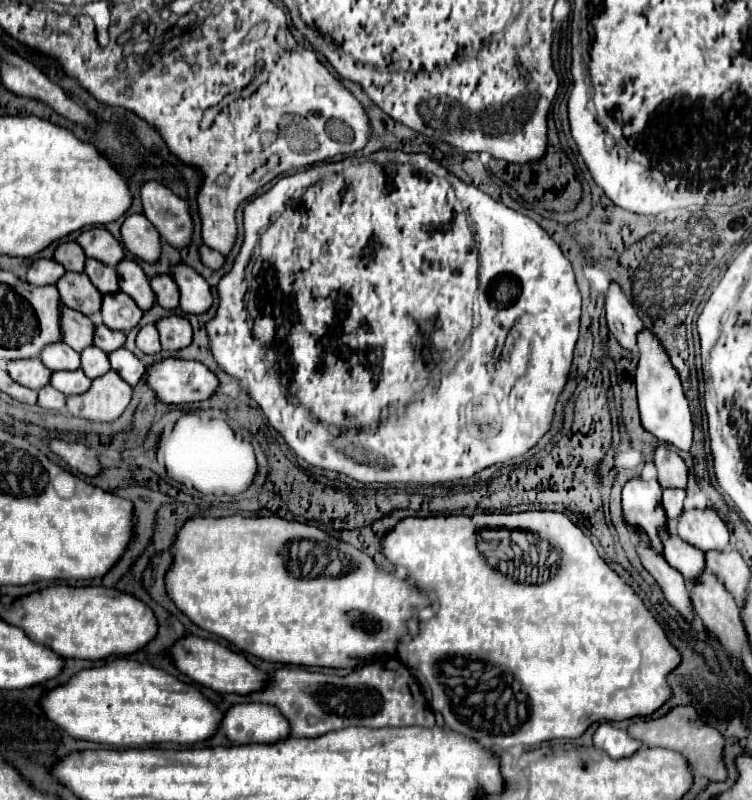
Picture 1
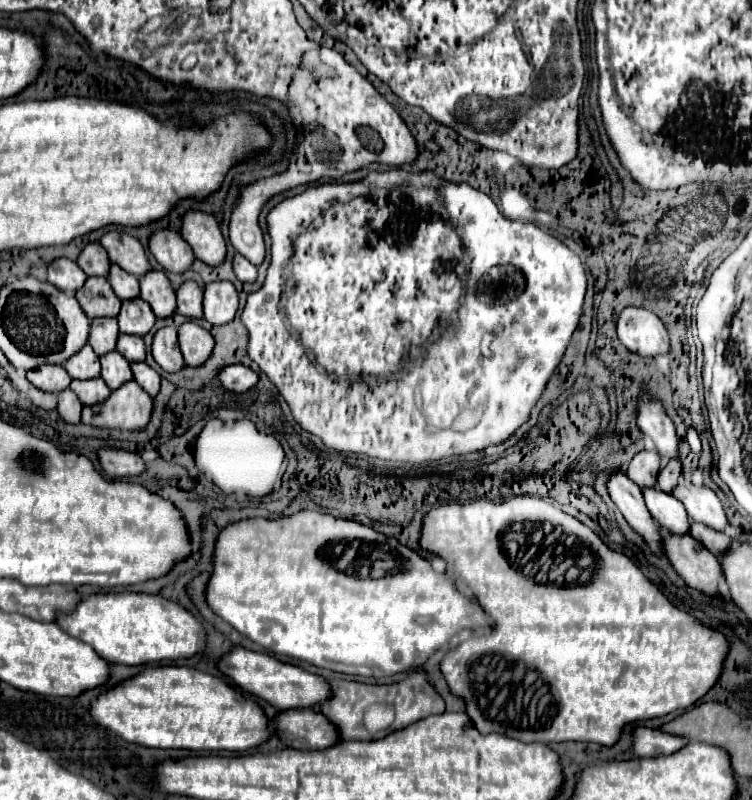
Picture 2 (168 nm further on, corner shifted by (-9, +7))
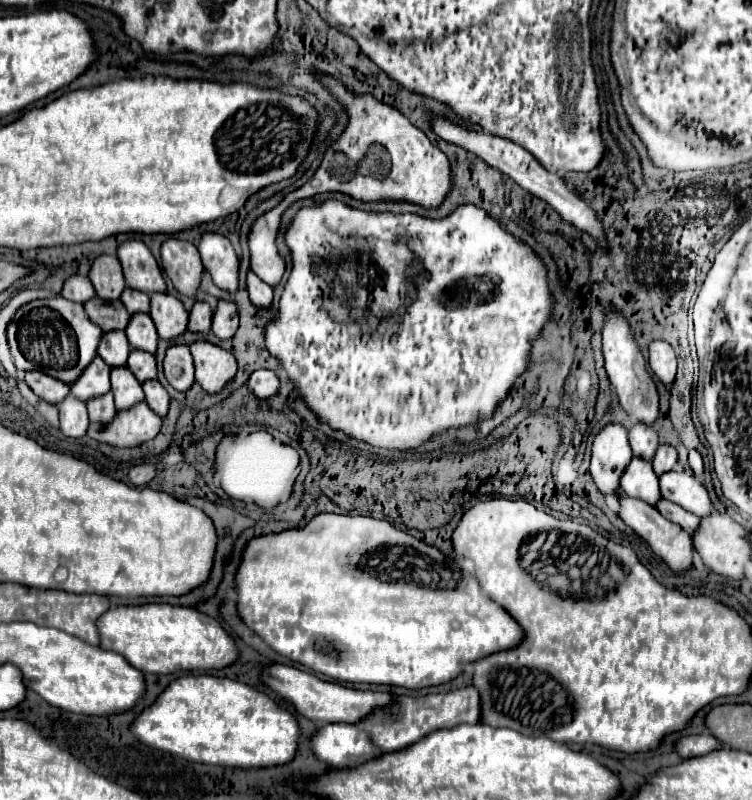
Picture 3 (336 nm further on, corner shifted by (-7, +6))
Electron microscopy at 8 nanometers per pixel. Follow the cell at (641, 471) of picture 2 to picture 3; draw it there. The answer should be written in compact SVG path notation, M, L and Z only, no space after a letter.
M634 423L632 429L630 429L630 447L634 451L636 457L644 459L644 461L652 461L654 455L656 455L656 449L658 449L658 433L656 429L648 429L646 425L640 425L640 423Z

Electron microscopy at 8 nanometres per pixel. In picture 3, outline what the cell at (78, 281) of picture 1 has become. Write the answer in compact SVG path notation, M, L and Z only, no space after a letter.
M92 297L84 303L86 315L92 323L96 323L102 331L124 329L130 313L124 309L122 301L104 301L100 297Z

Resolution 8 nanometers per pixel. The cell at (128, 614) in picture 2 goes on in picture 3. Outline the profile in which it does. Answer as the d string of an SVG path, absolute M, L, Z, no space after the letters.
M146 603L116 605L98 617L100 647L122 655L142 673L176 673L176 671L210 671L222 669L236 661L238 649L220 623L192 607Z

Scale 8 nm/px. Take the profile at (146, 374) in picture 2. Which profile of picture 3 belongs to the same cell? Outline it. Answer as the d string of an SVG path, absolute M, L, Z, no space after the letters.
M158 379L144 381L144 383L142 383L142 389L144 389L144 393L146 393L146 403L150 405L150 409L152 409L154 413L158 413L160 417L164 417L166 411L168 411L168 401L170 401L166 389L158 383Z

